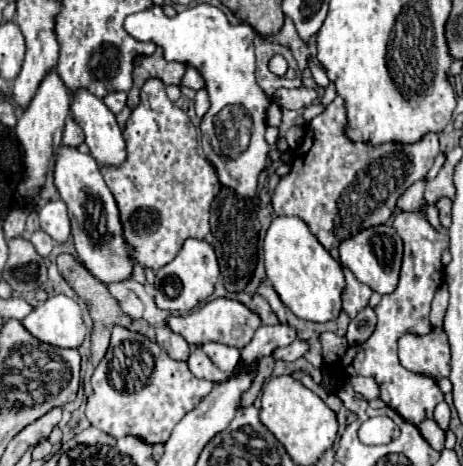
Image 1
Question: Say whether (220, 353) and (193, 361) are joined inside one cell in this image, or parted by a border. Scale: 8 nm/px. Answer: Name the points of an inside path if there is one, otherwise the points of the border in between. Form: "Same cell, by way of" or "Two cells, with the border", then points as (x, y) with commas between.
Two cells, with the border (202, 347), (202, 350), (208, 355), (208, 358), (210, 358), (210, 360), (212, 360), (212, 362), (220, 370), (223, 370), (227, 373), (231, 373)

